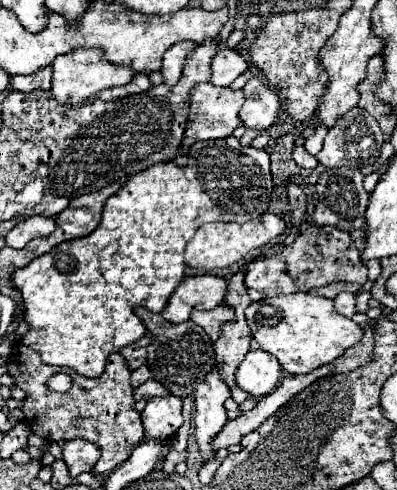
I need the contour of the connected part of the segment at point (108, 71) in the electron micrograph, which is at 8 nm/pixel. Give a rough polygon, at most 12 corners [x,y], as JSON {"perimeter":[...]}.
{"perimeter":[[94,47],[54,59],[50,91],[80,105],[126,85],[132,69],[108,63]]}

